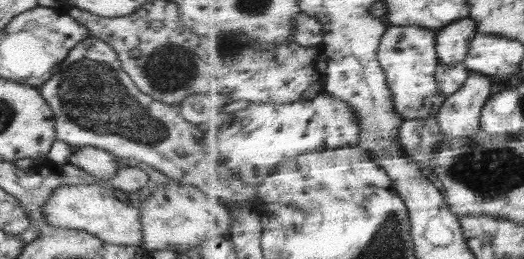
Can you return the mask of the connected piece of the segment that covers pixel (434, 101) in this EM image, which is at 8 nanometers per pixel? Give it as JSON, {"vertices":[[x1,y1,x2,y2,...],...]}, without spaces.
{"vertices":[[391,27,380,45,380,62,388,73,395,93,397,112,407,120,429,119,438,115,448,100,437,81,438,31,423,27]]}

